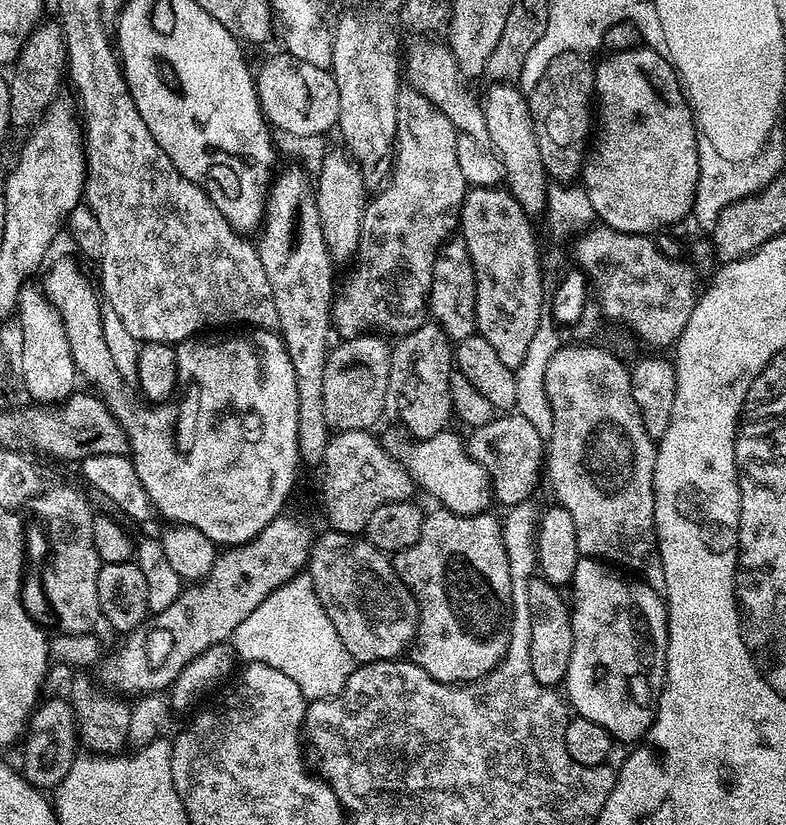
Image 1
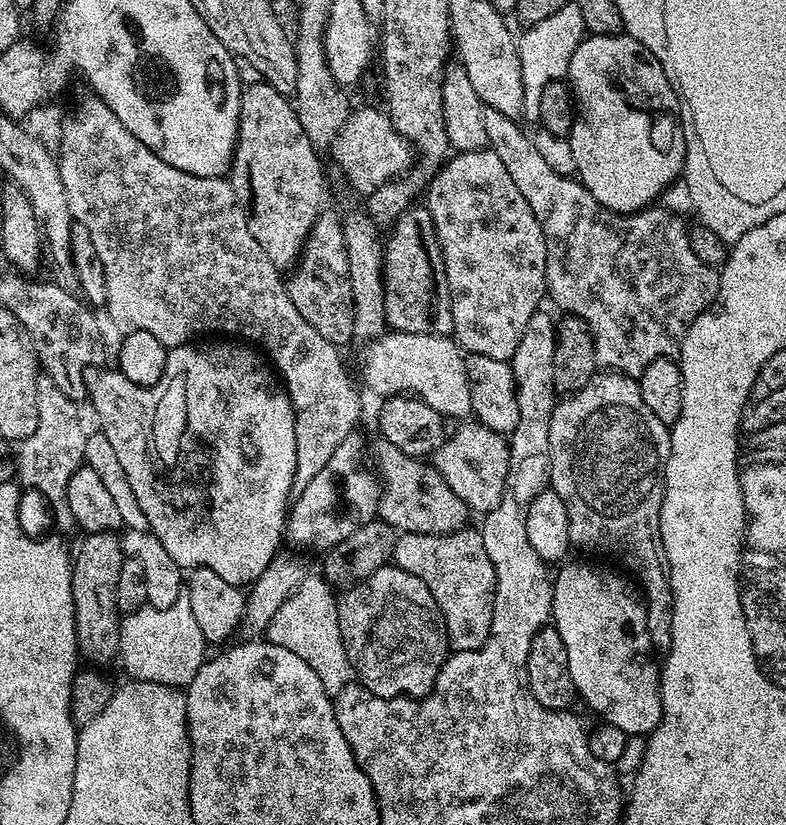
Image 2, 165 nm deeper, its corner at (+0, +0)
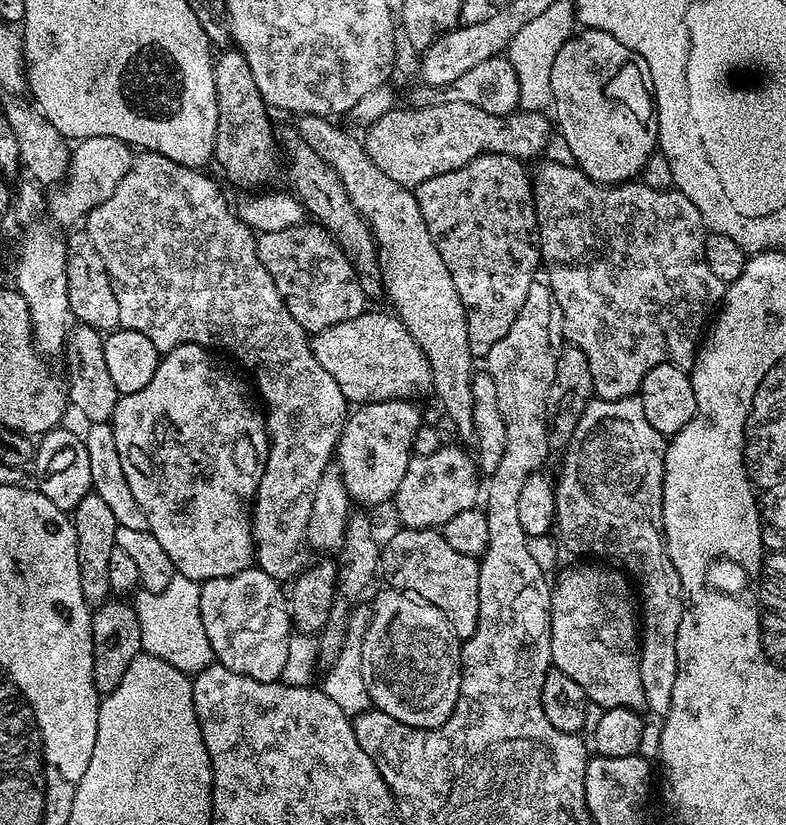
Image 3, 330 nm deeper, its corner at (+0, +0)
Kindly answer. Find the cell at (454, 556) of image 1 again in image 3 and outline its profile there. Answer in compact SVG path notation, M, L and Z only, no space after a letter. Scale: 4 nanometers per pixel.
M401 527L388 541L383 541L379 557L379 571L388 581L387 587L407 592L427 604L438 606L450 622L454 634L461 642L469 640L478 626L478 574L477 557L458 554L439 531L431 528Z

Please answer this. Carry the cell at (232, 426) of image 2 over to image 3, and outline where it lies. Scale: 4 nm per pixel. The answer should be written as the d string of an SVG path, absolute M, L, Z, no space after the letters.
M179 344L174 351L163 353L154 378L150 378L150 382L142 386L142 390L129 396L121 395L110 421L114 430L114 443L118 445L118 454L122 458L122 470L126 470L126 482L130 482L130 490L138 506L142 506L146 514L148 531L154 534L154 538L158 538L162 550L170 554L170 562L174 562L177 573L197 582L236 575L253 563L253 503L268 461L270 443L268 421L263 415L256 416L251 398L244 393L243 382L234 373L227 372L218 361L212 360L212 356L213 353L200 344Z

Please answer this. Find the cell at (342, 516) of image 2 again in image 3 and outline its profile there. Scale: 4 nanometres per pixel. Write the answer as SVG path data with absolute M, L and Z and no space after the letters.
M411 399L383 400L359 405L344 421L334 453L342 482L351 499L360 504L384 504L395 497L406 466L413 458L416 432L422 425L420 412Z

